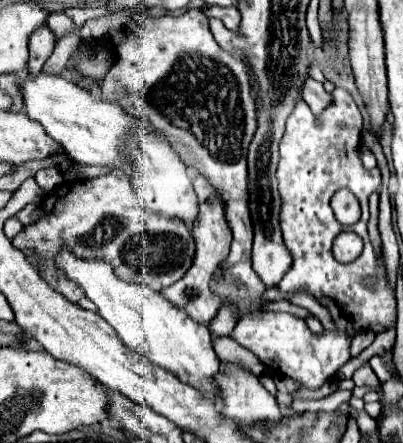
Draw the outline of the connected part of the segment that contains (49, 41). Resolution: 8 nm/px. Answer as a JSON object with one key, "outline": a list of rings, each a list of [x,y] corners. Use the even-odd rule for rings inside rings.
{"outline":[[[47,26],[39,27],[29,39],[29,64],[27,70],[29,72],[39,72],[41,66],[45,64],[45,60],[51,56],[56,38]]]}

